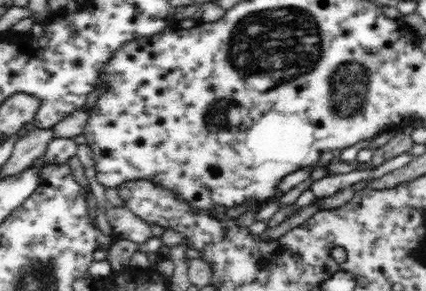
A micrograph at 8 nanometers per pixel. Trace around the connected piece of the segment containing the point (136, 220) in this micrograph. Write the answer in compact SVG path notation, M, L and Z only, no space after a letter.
M111 205L105 213L110 225L114 227L114 232L118 233L120 238L138 244L154 238L151 224L136 216L131 210Z

